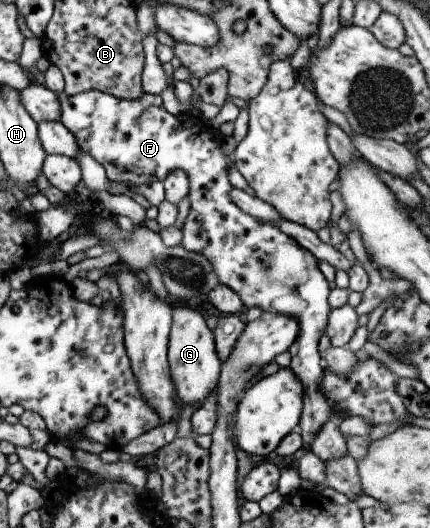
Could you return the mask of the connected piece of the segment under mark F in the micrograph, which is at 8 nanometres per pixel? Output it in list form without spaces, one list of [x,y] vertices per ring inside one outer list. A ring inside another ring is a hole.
[[[65,90],[56,95],[60,101],[61,123],[74,135],[82,151],[94,157],[98,163],[102,163],[108,180],[140,186],[153,181],[163,182],[171,171],[182,169],[188,175],[190,188],[187,197],[191,205],[188,218],[181,229],[182,247],[186,251],[202,253],[212,263],[219,283],[230,287],[240,297],[244,309],[260,307],[263,312],[288,315],[298,321],[298,337],[294,339],[288,351],[291,355],[290,369],[304,387],[299,427],[303,445],[310,446],[324,427],[324,423],[332,420],[331,404],[323,391],[324,369],[319,351],[319,343],[325,336],[331,313],[328,295],[332,284],[326,281],[326,277],[320,271],[319,261],[279,227],[254,219],[234,205],[234,201],[230,199],[230,191],[234,187],[228,178],[228,168],[233,162],[233,157],[225,154],[222,149],[223,134],[215,134],[215,130],[206,125],[207,122],[202,116],[194,116],[187,112],[174,117],[166,111],[160,95],[144,94],[134,101],[118,99],[99,90],[91,90],[84,96],[77,97],[68,95]]]

